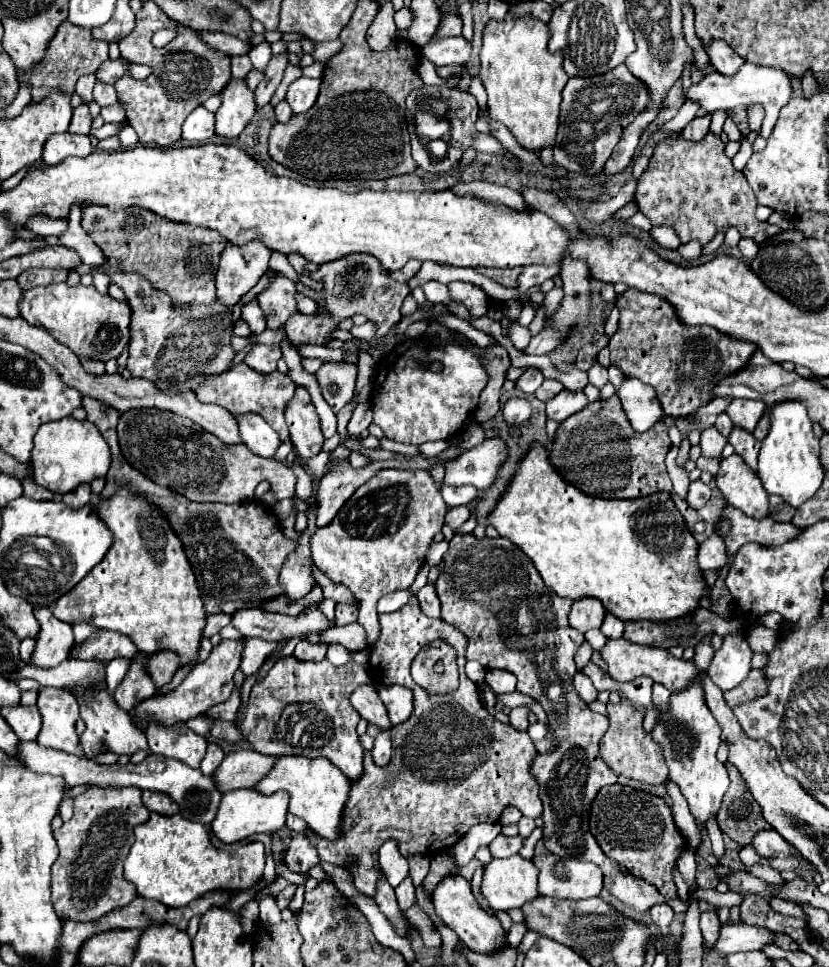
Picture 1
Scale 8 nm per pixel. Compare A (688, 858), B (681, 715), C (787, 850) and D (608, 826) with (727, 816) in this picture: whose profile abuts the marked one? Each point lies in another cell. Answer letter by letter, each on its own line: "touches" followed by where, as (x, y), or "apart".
A: apart
B: touches (725, 791)
C: touches (758, 832)
D: apart

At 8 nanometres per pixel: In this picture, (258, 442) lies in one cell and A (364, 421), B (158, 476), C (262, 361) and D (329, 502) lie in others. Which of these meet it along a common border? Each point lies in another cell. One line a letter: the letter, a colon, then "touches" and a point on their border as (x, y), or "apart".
A: apart
B: touches (255, 453)
C: apart
D: apart

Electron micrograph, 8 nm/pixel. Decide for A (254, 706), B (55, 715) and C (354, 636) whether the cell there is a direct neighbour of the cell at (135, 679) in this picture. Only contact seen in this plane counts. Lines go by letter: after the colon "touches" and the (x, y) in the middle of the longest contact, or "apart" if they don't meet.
A: apart
B: apart
C: apart

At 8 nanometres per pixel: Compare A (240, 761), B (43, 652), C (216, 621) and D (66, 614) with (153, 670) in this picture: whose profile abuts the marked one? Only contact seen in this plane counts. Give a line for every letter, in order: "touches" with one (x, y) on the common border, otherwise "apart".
A: apart
B: apart
C: apart
D: touches (168, 652)

